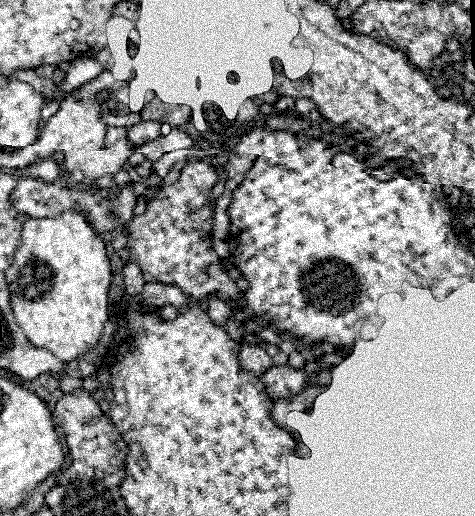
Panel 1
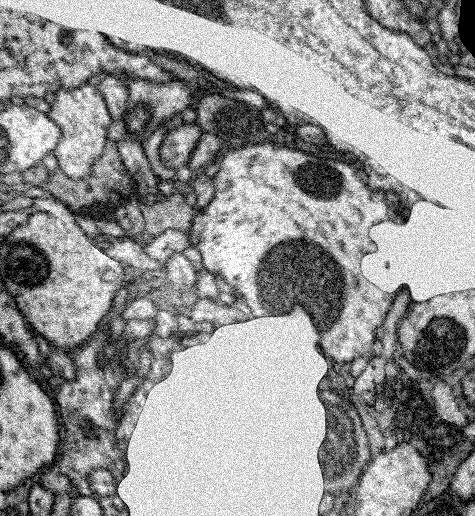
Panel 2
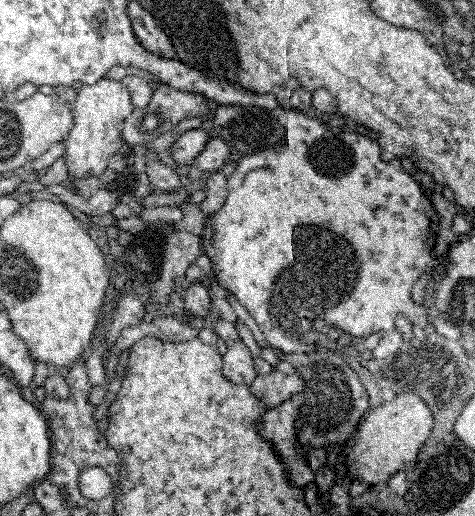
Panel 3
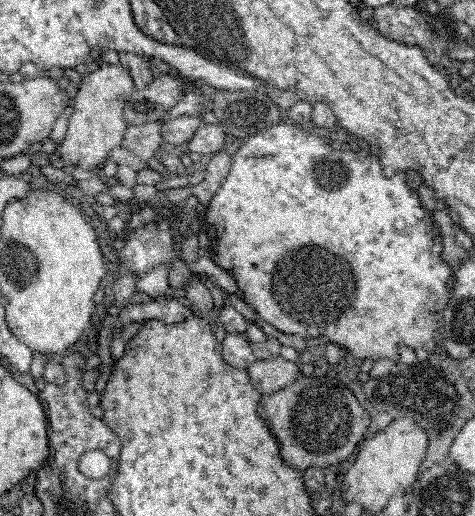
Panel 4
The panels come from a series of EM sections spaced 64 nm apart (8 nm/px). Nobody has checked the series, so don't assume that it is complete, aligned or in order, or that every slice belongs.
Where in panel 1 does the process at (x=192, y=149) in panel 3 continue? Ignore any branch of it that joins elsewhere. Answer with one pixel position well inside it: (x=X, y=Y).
(x=146, y=131)

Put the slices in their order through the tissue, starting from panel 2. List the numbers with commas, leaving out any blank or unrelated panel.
2, 3, 4, 1

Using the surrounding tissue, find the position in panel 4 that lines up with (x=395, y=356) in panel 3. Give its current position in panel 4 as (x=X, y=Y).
(x=395, y=374)

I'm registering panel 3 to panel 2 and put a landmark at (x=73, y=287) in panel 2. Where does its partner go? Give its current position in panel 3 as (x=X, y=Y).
(x=65, y=293)

